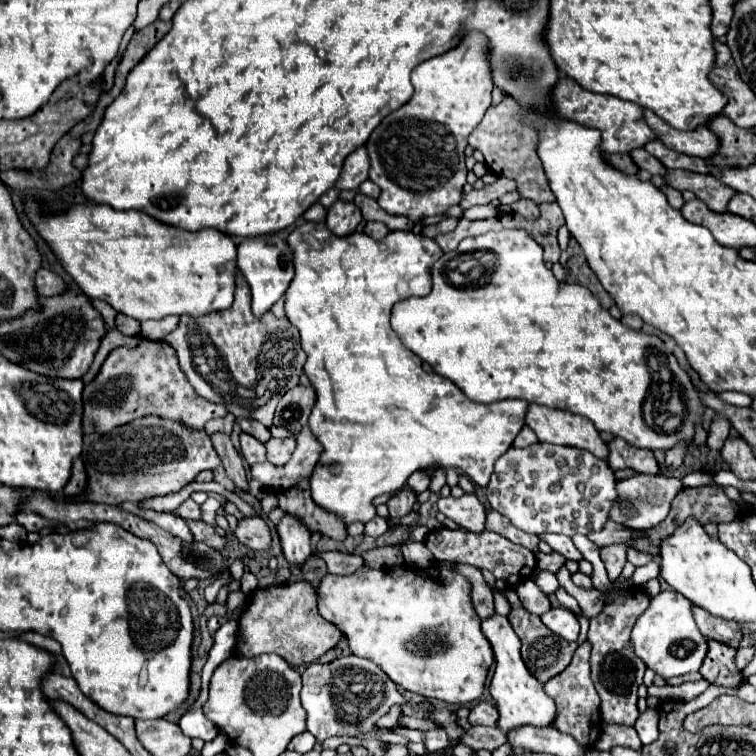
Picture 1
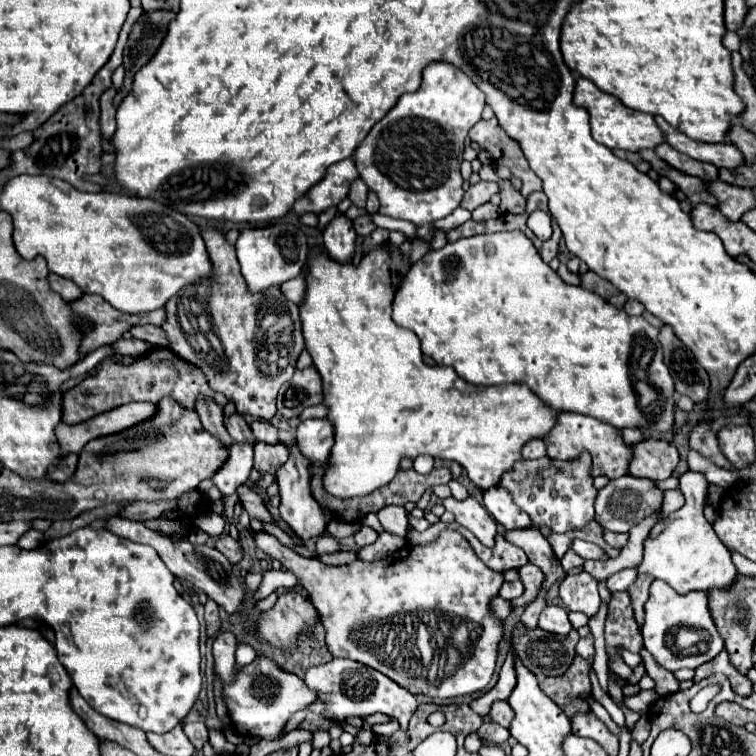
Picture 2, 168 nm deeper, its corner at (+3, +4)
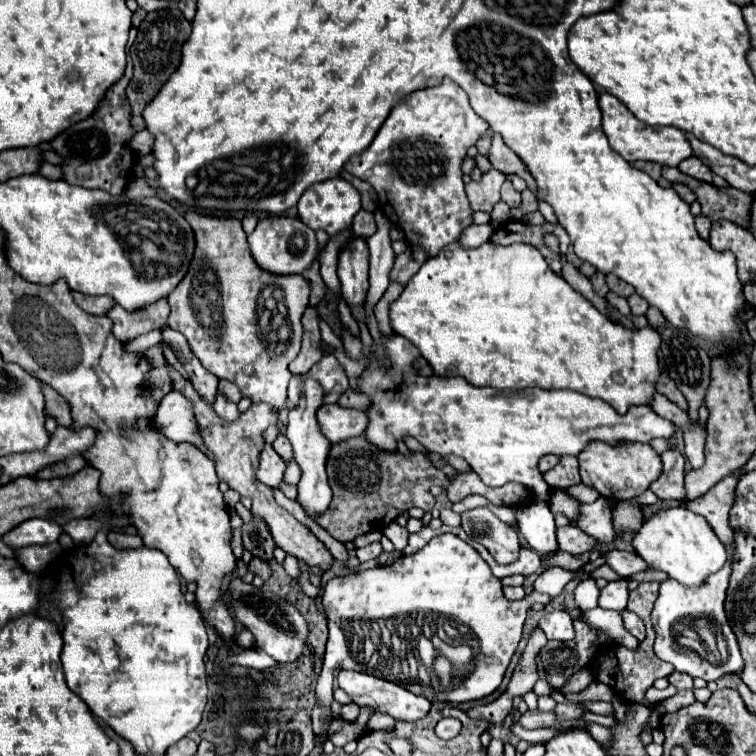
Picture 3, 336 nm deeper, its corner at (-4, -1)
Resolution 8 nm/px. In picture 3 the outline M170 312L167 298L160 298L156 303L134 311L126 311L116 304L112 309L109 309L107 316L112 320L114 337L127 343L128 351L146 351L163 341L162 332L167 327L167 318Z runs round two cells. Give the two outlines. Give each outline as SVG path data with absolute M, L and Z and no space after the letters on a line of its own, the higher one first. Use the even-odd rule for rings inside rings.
M160 298L145 308L126 311L116 304L108 311L108 318L113 323L113 334L117 340L130 343L137 336L146 334L151 330L167 327L167 318L171 309L167 298Z
M156 328L146 334L137 336L130 343L127 343L128 351L146 351L155 344L161 343L163 341L162 332L163 329Z

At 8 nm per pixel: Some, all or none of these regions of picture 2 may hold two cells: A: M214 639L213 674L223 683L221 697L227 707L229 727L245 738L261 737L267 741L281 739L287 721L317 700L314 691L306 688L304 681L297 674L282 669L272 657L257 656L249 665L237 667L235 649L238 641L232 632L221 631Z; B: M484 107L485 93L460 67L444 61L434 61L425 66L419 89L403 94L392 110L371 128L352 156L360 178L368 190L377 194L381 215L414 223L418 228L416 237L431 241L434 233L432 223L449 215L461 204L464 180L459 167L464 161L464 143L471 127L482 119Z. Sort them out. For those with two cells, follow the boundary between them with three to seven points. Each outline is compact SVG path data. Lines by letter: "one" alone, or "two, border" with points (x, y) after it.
A: one
B: one

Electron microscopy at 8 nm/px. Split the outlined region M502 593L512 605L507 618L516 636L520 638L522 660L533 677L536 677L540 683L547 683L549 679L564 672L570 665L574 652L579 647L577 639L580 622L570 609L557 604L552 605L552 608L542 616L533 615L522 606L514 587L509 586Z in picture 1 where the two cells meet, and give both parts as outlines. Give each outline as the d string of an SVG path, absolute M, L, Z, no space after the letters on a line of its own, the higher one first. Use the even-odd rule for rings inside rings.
M509 586L502 593L506 595L506 599L512 605L507 618L516 636L520 638L522 660L533 677L536 677L540 683L547 683L549 679L552 679L552 677L564 672L568 668L574 652L579 647L578 641L566 641L562 637L554 634L553 631L550 631L542 623L540 616L533 615L522 606L522 602L518 598L514 587Z
M554 604L550 610L540 616L540 619L550 631L562 639L569 642L577 641L580 622L570 609Z

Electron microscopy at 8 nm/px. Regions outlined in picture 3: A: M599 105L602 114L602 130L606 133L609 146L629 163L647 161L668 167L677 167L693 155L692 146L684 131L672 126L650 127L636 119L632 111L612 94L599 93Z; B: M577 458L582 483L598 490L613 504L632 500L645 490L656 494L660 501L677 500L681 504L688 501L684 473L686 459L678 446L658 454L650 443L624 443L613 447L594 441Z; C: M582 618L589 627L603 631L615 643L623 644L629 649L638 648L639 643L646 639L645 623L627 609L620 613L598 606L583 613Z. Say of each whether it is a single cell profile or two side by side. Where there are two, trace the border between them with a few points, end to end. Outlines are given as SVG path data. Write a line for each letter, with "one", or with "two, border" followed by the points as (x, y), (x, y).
A: one
B: two, border (661, 454), (662, 471), (649, 489)
C: two, border (621, 613), (623, 627), (639, 642)

